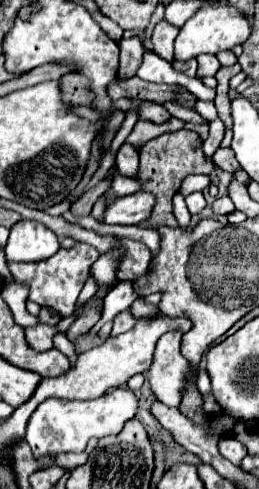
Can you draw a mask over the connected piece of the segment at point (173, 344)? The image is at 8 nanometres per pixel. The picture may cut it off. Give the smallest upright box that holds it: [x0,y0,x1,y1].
[144,331,194,407]

